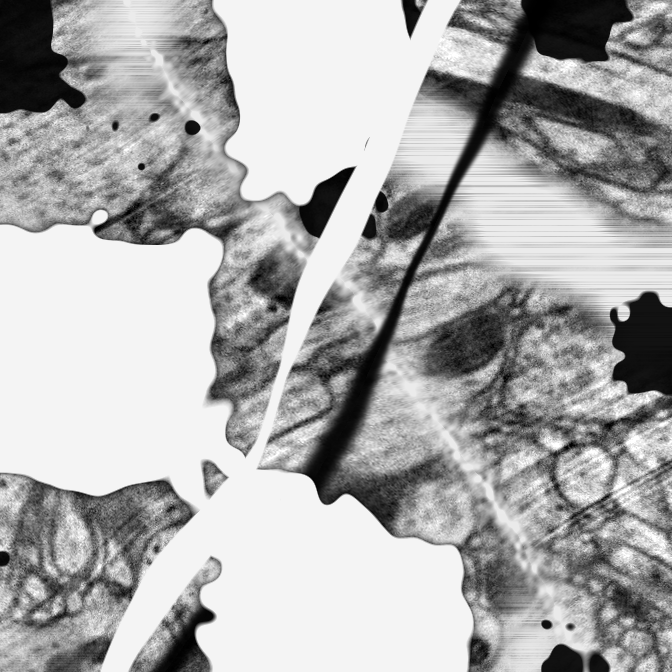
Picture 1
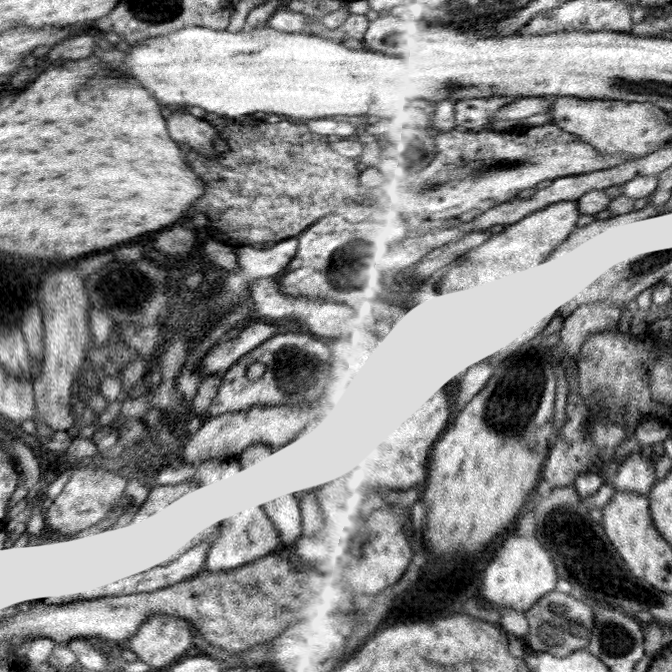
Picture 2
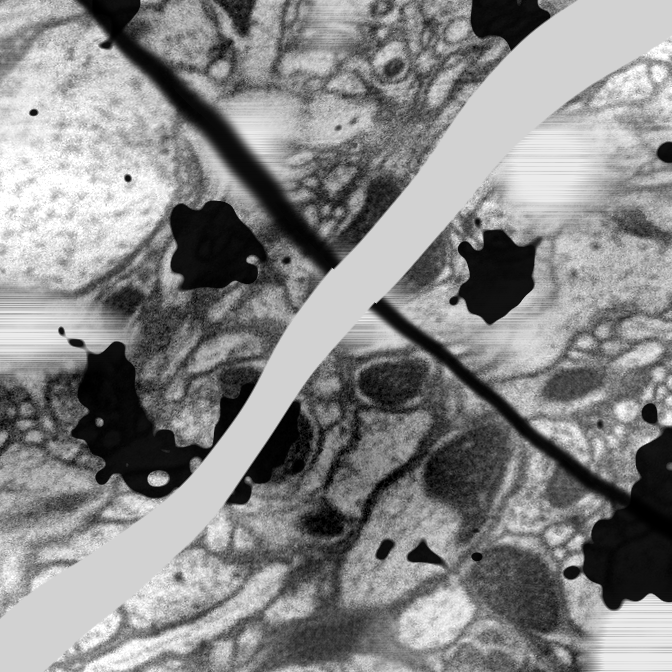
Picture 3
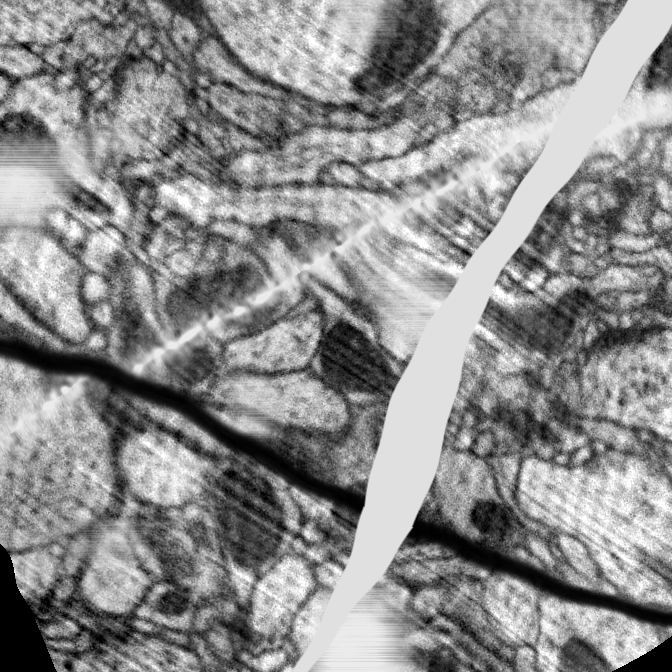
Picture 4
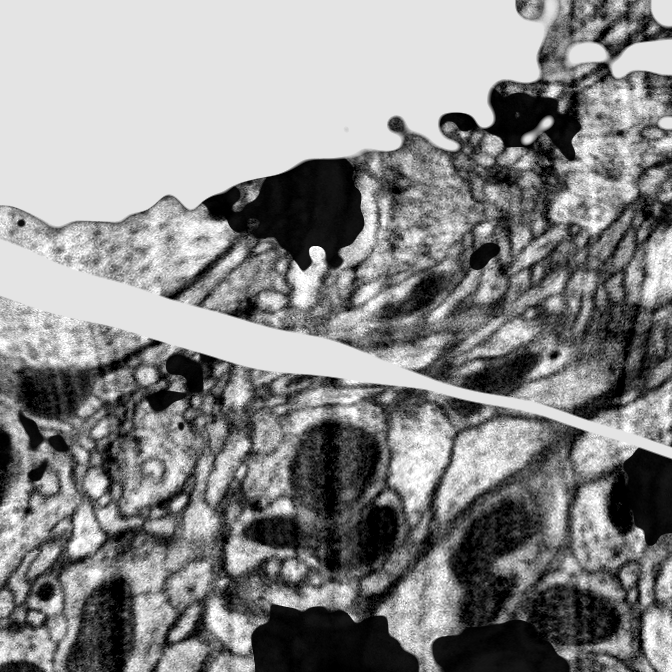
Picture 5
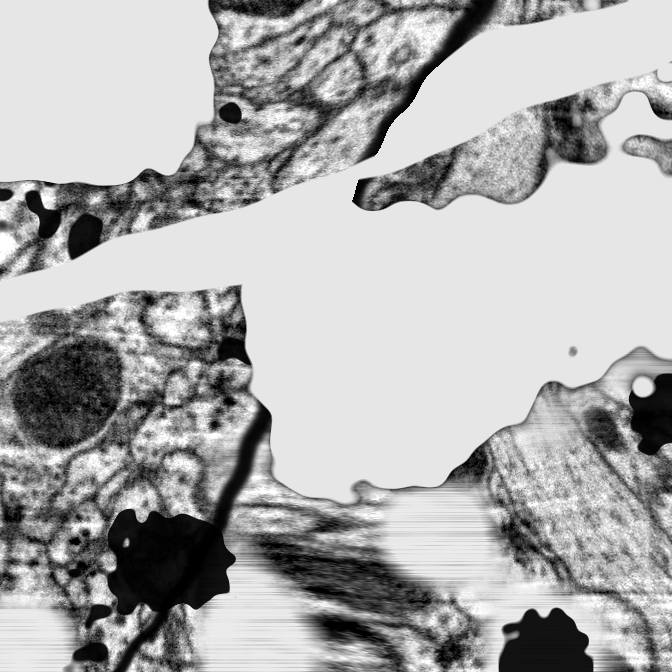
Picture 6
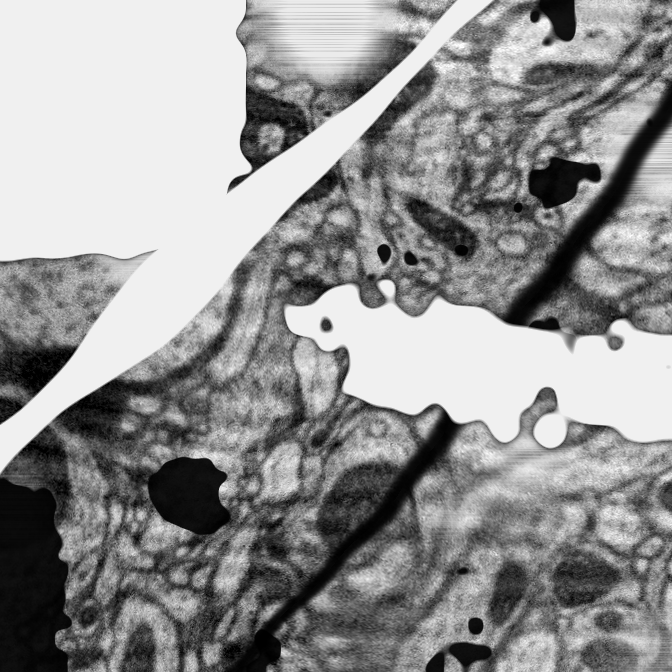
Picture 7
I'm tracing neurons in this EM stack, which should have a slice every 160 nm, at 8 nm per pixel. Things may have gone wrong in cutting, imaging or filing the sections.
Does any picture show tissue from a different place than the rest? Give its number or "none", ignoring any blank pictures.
6

